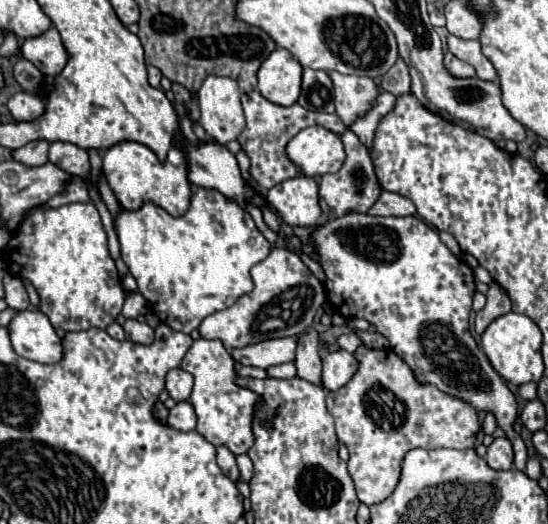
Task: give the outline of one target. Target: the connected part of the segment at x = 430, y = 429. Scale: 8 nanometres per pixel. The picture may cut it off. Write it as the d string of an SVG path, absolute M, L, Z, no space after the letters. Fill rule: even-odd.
M360 345L354 353L358 359L358 371L354 377L336 393L328 393L328 411L336 419L336 435L338 441L344 443L350 451L348 471L354 479L358 499L366 505L374 505L378 501L384 501L398 483L398 473L402 465L402 457L414 449L438 449L438 447L450 447L450 449L470 449L474 447L476 433L480 429L478 413L476 409L466 403L464 399L452 397L448 393L442 393L436 385L430 383L418 383L410 367L392 351L392 349L370 349L366 345Z

